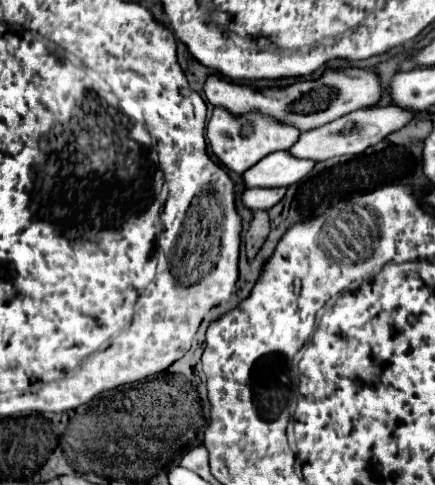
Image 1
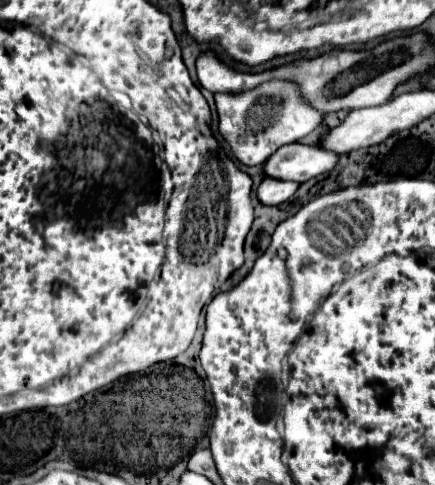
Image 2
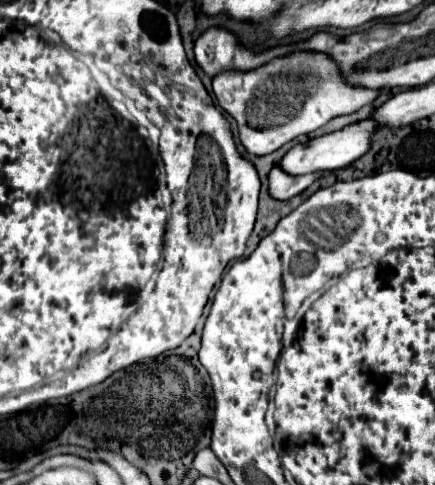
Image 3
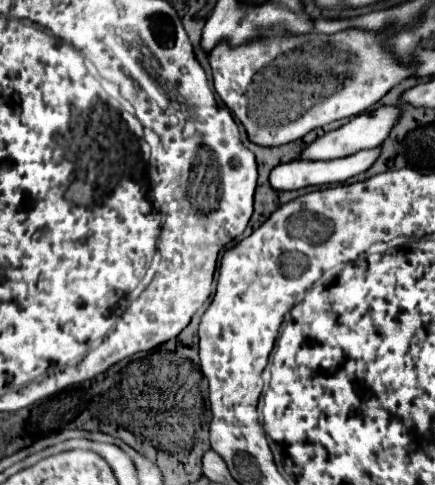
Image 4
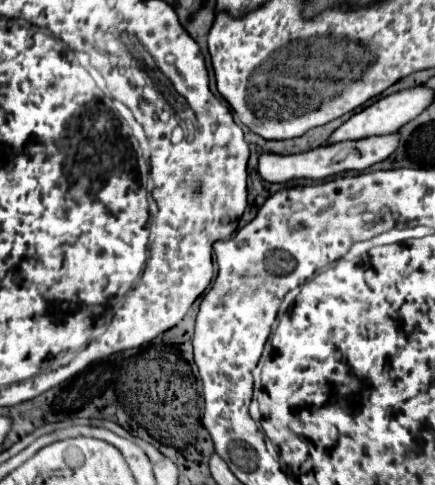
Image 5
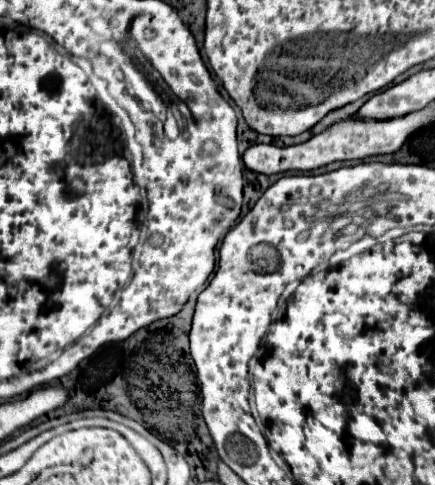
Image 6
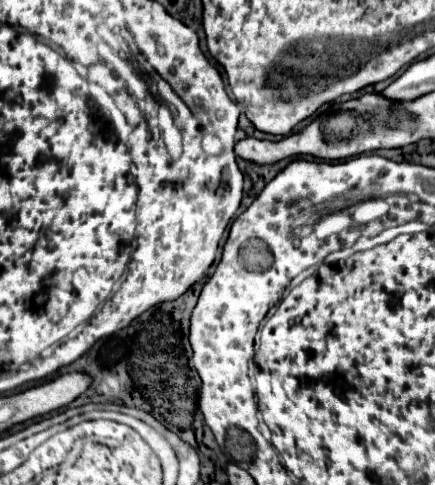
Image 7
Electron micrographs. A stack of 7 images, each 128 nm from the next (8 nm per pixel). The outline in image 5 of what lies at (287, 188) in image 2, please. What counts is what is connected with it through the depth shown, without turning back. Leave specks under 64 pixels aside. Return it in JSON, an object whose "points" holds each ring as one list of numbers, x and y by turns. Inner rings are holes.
{"points":[[390,134,390,136,372,136,372,138,356,140,356,142,340,142,334,146,318,146,314,150,308,150,302,154,292,154,292,156,262,154,258,170,266,182,278,182,278,184,286,184,286,182,298,180,298,178,326,180,330,176,344,174,344,172,364,172,372,164,388,158,396,150,396,146,398,146,398,134]]}

